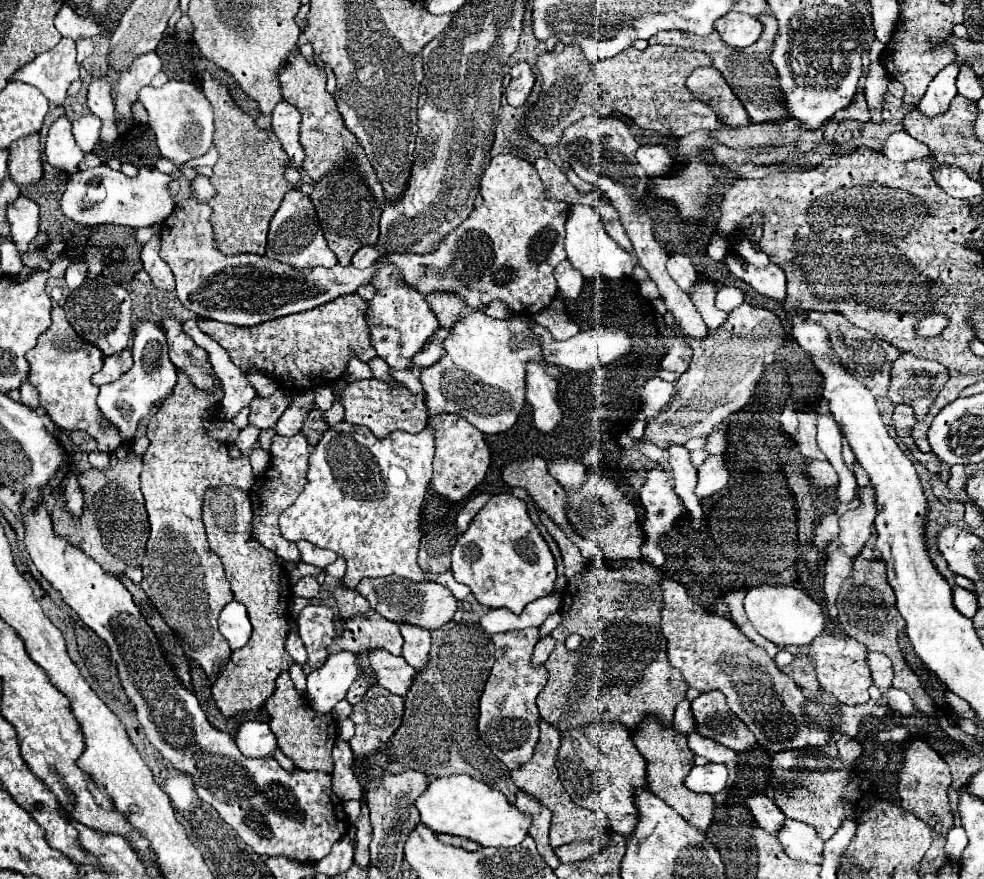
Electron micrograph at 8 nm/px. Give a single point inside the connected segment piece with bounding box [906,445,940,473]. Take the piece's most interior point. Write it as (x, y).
(929, 459)

